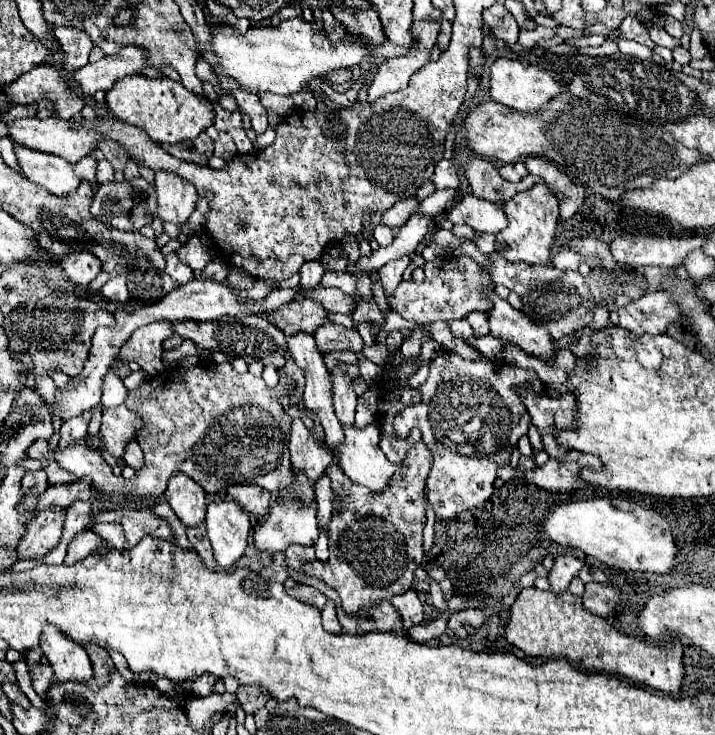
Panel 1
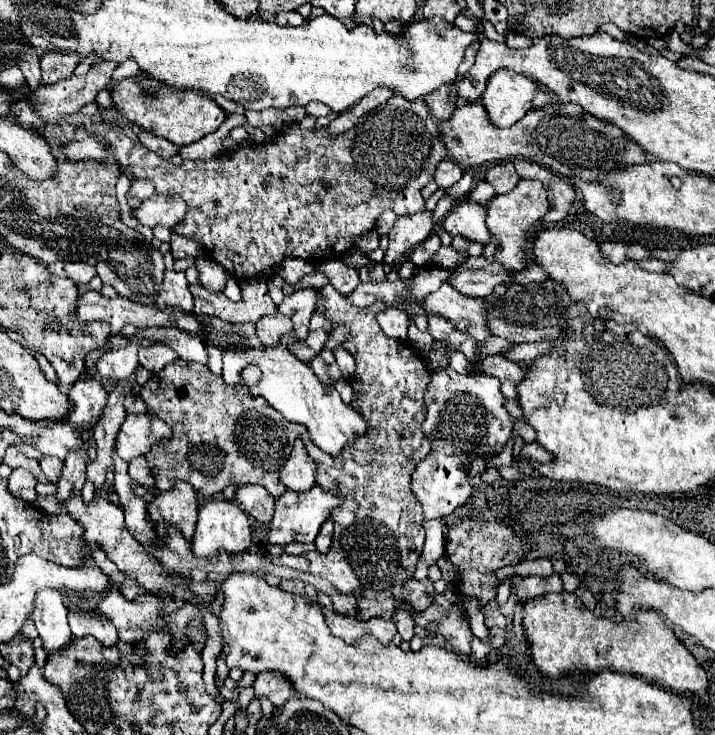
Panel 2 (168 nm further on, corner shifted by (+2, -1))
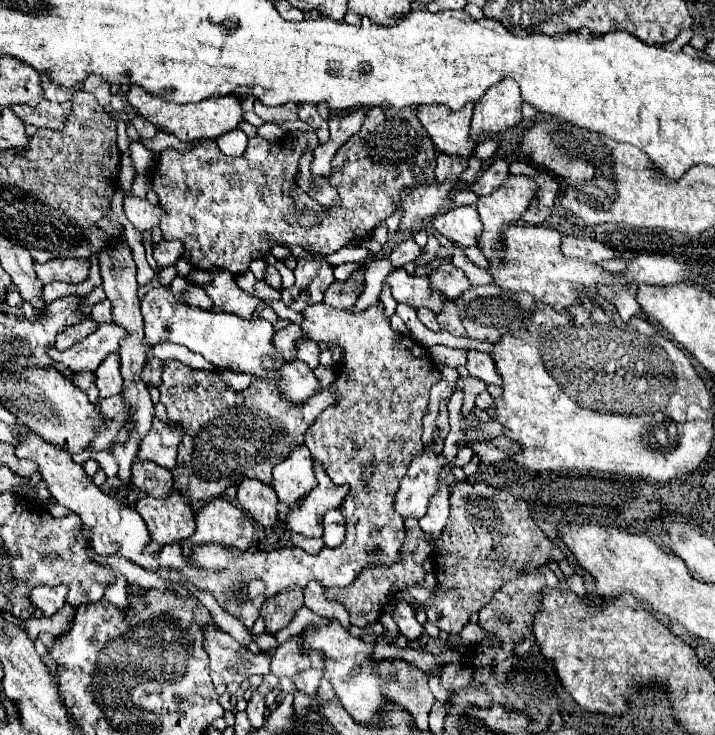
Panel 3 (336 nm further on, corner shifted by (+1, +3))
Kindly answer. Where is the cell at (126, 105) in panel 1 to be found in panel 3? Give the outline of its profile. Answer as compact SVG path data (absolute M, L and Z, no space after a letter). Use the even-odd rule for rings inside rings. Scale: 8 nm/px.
M137 84L129 88L127 94L131 106L143 116L147 118L151 124L155 124L157 130L167 132L167 134L175 134L181 142L195 142L195 140L203 140L203 138L219 138L225 132L235 130L241 122L243 122L243 110L241 110L241 98L245 96L219 96L219 98L211 98L211 100L203 100L199 104L173 104L173 102L165 102L149 92L145 92L143 88L139 88Z

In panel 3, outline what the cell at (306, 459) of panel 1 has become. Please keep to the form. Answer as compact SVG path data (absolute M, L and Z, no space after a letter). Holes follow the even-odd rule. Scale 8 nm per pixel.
M307 446L293 448L287 460L279 462L273 472L273 488L281 504L289 510L297 508L299 502L315 488L317 480L313 474L313 458Z

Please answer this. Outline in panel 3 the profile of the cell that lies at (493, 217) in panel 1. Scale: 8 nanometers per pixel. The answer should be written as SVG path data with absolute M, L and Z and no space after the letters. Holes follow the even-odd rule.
M459 206L451 208L447 212L441 212L435 216L433 226L437 232L441 232L447 240L451 240L457 246L477 246L477 238L483 232L479 214L475 206Z

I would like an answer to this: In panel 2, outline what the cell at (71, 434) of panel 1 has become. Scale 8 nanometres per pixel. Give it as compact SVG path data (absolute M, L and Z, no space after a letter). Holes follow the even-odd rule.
M88 378L88 380L76 380L68 398L72 402L68 422L74 424L78 432L88 432L96 426L108 394L96 380Z

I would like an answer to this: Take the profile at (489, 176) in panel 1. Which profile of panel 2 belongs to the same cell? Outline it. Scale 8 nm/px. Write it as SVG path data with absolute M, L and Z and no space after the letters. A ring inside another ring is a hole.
M480 180L468 194L468 198L472 202L478 202L478 204L488 204L492 198L496 196L496 190L492 188L492 184L488 184L486 180Z

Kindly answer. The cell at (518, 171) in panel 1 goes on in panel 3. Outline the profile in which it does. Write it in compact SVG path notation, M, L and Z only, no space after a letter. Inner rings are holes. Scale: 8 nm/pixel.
M497 158L497 160L469 186L469 190L475 192L477 196L487 196L487 194L495 192L495 190L505 182L505 178L509 176L507 168L509 168L509 162L503 160L503 158Z

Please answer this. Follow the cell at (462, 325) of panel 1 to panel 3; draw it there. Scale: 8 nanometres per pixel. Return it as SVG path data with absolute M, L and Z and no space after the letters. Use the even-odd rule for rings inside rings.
M419 308L419 310L417 310L417 318L419 318L429 330L439 332L439 324L437 324L437 320L435 320L435 314L433 314L429 308Z

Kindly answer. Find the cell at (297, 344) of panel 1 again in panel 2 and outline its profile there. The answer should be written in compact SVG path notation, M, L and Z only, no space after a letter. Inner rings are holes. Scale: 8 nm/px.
M304 288L298 290L282 300L278 310L288 316L294 322L294 332L298 340L304 340L308 336L308 320L316 310L316 290L314 288Z

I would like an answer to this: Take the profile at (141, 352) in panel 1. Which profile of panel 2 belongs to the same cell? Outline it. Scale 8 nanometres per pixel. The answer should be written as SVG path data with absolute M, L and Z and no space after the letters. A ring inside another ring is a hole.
M130 342L118 350L108 350L106 354L100 356L98 360L98 372L102 378L114 378L114 380L124 380L132 374L130 368L138 366L138 344Z

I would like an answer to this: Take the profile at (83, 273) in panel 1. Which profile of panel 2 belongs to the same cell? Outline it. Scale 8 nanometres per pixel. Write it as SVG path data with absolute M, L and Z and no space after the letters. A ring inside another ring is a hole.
M58 260L50 266L46 266L54 276L62 276L62 278L70 278L74 280L74 284L88 284L94 276L96 276L96 268L86 264L86 262L64 262Z

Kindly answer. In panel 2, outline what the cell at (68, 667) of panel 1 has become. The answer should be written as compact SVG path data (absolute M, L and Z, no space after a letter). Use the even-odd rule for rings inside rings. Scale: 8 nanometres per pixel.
M46 588L36 596L36 610L32 618L48 654L72 646L74 634L70 632L66 614L68 610L62 604L62 596L58 596L58 592Z

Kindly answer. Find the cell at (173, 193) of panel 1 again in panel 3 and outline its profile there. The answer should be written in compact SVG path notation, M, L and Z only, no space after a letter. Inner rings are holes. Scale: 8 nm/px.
M131 194L125 196L125 200L123 200L123 212L125 212L127 220L141 232L157 226L159 218L163 216L163 210L159 206L153 206L145 198L137 198Z

